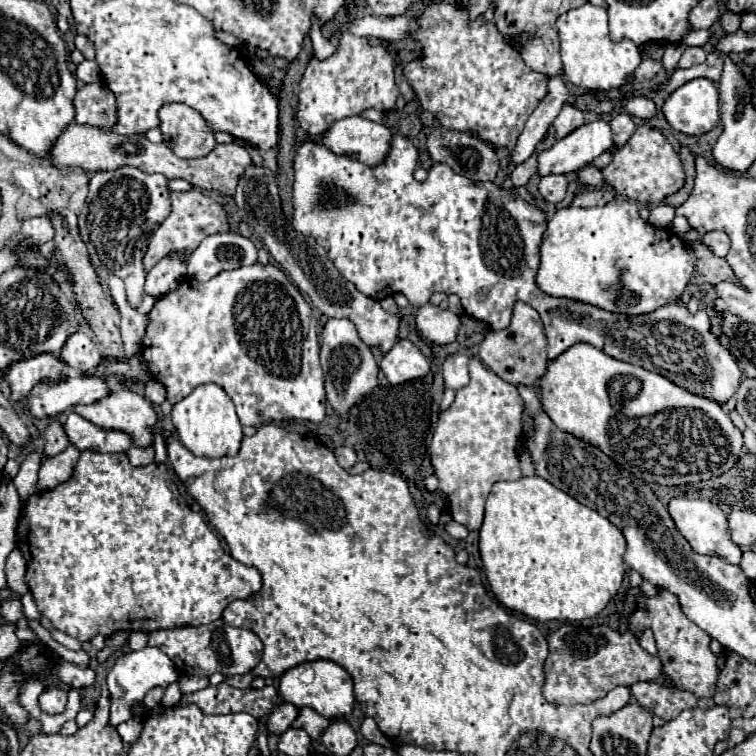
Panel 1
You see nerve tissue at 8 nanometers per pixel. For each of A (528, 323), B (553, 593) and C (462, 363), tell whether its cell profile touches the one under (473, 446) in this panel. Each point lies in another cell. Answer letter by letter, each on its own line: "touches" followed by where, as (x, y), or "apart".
A: touches (494, 372)
B: touches (488, 496)
C: touches (468, 375)

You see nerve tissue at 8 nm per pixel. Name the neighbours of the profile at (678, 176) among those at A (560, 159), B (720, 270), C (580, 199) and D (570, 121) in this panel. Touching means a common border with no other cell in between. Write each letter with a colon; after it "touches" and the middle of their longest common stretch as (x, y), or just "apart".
A: touches (582, 168)
B: apart
C: touches (590, 187)
D: apart

